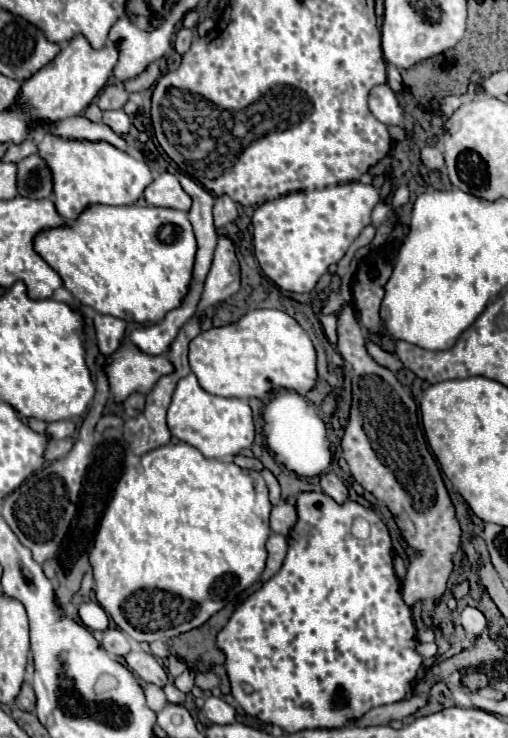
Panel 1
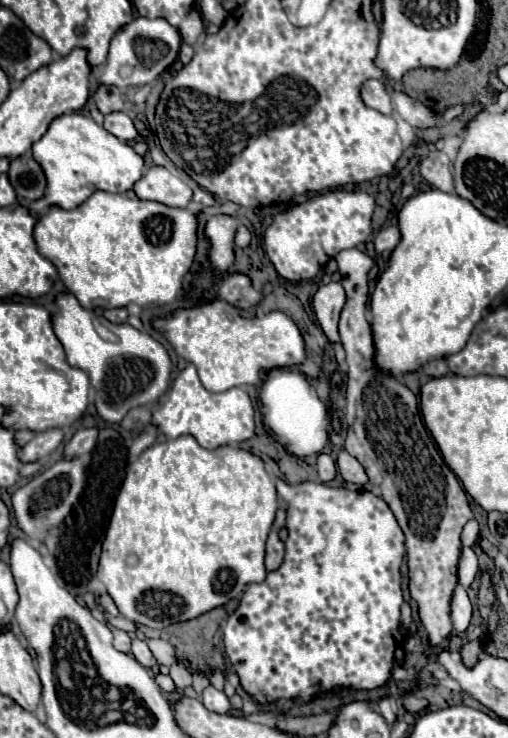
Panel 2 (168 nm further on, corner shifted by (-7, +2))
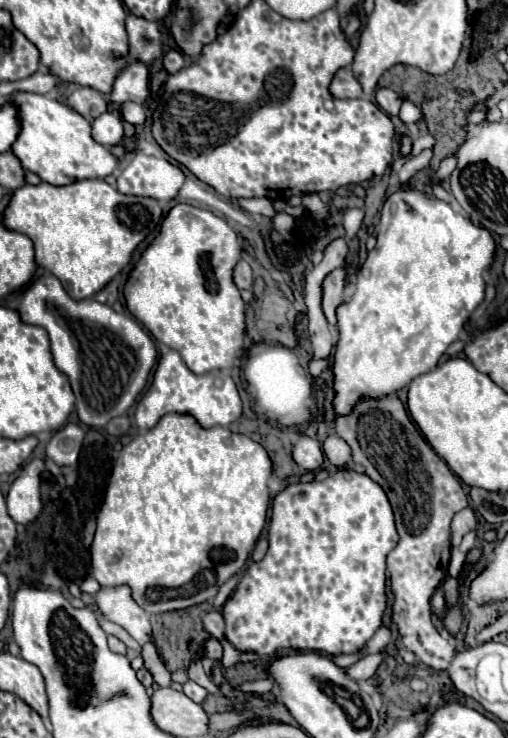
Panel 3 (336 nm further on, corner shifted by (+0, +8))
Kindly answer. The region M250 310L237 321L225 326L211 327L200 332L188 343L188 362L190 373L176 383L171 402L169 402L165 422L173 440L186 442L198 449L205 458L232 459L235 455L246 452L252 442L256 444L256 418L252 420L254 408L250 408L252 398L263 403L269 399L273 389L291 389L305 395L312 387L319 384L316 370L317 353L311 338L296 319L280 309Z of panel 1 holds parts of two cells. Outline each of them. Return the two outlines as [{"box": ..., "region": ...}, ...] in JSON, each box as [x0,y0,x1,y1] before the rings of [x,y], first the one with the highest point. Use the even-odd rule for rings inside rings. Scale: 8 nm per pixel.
[{"box":[188,309,319,403],"region":[[[280,309],[250,310],[237,321],[225,326],[211,327],[209,330],[200,332],[188,343],[188,362],[191,372],[196,376],[201,388],[224,398],[243,398],[253,401],[258,398],[263,403],[269,399],[273,389],[291,389],[298,394],[305,395],[312,387],[319,384],[319,374],[316,370],[317,353],[311,338],[300,326],[296,319]]]},{"box":[165,371,257,459],"region":[[[190,371],[176,383],[165,414],[165,422],[173,440],[194,446],[205,458],[232,459],[235,455],[246,452],[244,448],[250,448],[252,442],[256,444],[257,420],[252,420],[252,412],[255,410],[248,405],[251,405],[251,402],[243,398],[224,398],[206,392]]]}]

